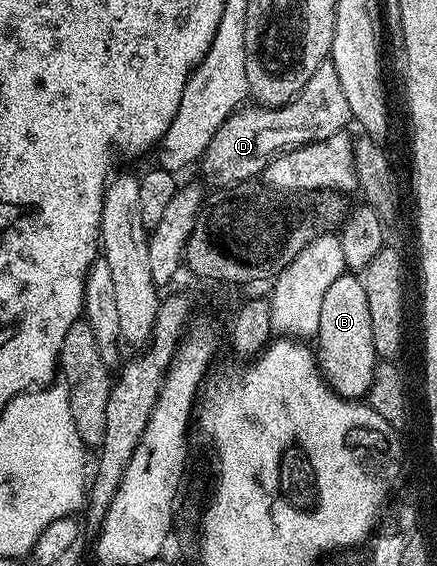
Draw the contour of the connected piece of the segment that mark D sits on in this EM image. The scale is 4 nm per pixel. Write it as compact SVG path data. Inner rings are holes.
M326 60L310 75L302 91L284 105L248 103L231 113L214 132L198 161L198 168L204 172L205 183L216 189L240 185L255 173L256 176L263 174L276 154L312 141L328 141L345 128L343 125L351 117L350 103L346 103L342 83L338 83L338 71L334 71L331 60Z

